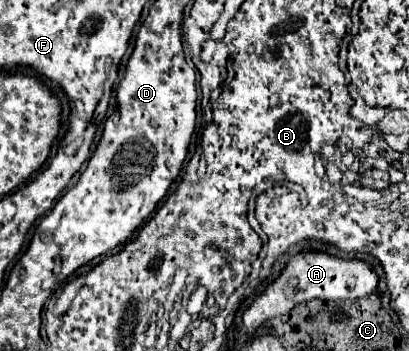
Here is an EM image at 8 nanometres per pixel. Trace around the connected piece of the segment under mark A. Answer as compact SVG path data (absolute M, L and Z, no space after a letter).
M304 250L300 254L290 256L288 264L280 272L280 276L268 284L260 296L254 298L254 302L244 310L244 324L250 334L254 334L258 328L266 324L268 318L274 318L278 314L290 312L294 306L308 302L312 298L322 300L354 300L364 298L366 294L372 294L378 286L378 276L372 270L372 264L360 258L340 258L328 252L320 250Z

